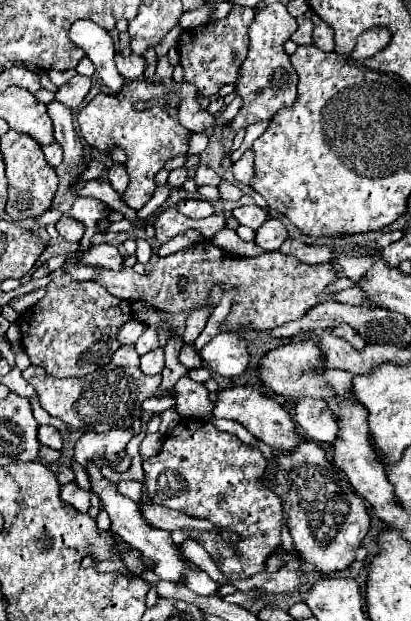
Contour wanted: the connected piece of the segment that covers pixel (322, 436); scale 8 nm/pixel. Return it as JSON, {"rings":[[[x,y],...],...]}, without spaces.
{"rings":[[[302,398],[296,404],[296,422],[320,444],[332,444],[338,434],[338,420],[324,400]]]}

